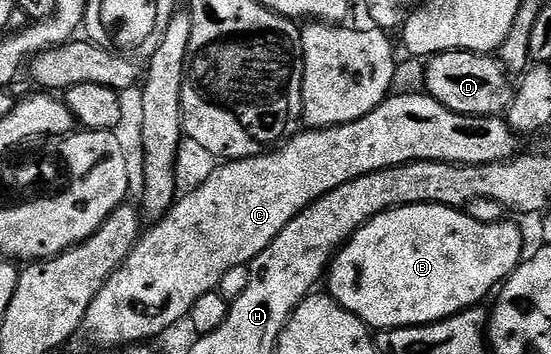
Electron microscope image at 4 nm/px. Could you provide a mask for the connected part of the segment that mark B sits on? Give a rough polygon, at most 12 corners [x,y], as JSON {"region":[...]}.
{"region":[[386,210],[325,286],[372,331],[480,305],[524,257],[510,220]]}

